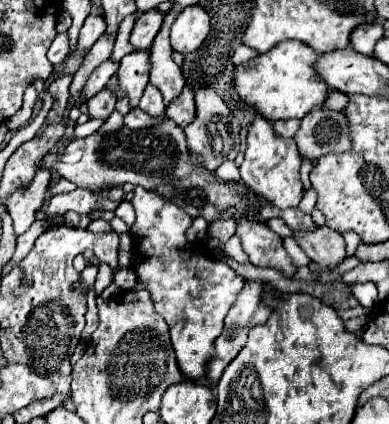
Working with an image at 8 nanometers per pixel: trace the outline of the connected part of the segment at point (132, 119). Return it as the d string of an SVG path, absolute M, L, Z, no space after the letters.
M135 107L135 109L131 109L131 111L125 115L125 125L127 125L129 129L139 129L141 125L143 125L143 127L149 127L151 123L161 123L163 119L167 119L167 117L149 119L149 115L145 115L145 111L141 111L139 107Z

